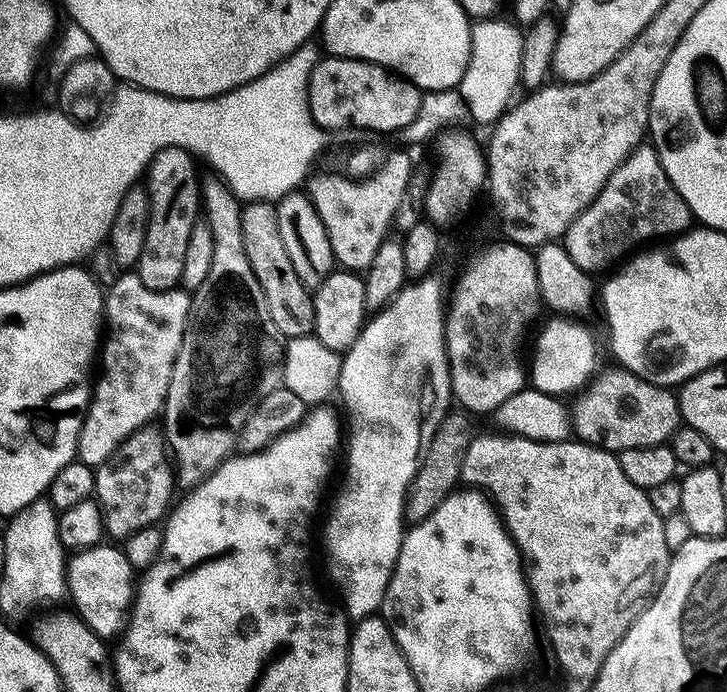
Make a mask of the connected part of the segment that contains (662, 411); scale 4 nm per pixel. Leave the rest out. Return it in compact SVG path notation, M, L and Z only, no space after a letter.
M619 366L599 378L575 397L571 418L577 441L592 444L617 454L639 448L659 448L667 445L672 435L682 427L679 395L671 388L659 388Z

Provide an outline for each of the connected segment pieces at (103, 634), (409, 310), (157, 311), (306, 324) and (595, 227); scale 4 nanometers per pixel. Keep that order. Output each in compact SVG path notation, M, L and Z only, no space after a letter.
M108 547L86 548L69 559L68 596L70 604L72 600L71 607L75 615L84 621L86 627L94 630L98 638L112 642L123 633L127 625L132 602L136 598L138 576L130 566L123 547Z
M429 274L415 282L409 283L386 306L383 310L375 313L364 325L364 332L358 338L358 342L343 357L341 366L341 380L338 391L338 400L344 403L343 415L346 417L346 456L348 452L348 473L344 476L344 493L340 496L340 501L336 504L336 509L328 516L328 525L324 528L324 544L328 554L328 570L333 582L336 584L342 596L342 608L349 619L359 622L367 620L372 615L377 615L387 601L389 582L392 581L396 563L400 557L400 551L404 545L406 535L406 521L404 518L404 507L408 505L408 489L412 487L414 478L418 474L420 464L424 461L426 450L438 430L438 426L443 422L454 404L452 394L452 371L448 365L448 347L446 346L446 292L444 296L444 284L436 277L436 274Z
M124 274L113 288L107 289L104 310L106 313L106 339L102 344L102 367L94 384L92 404L84 418L80 435L79 463L94 470L100 468L138 430L149 427L161 415L168 401L170 378L174 378L174 362L182 350L188 319L192 313L193 297L184 290L159 292L150 290L139 274Z
M249 203L244 208L242 236L246 238L246 256L250 258L250 266L266 294L274 326L278 326L278 330L289 341L311 337L316 331L314 296L302 278L298 278L298 270L294 270L294 262L290 262L290 254L286 254L282 230L278 230L276 204Z
M641 146L610 178L599 198L576 219L574 226L570 226L562 243L574 260L574 266L597 274L607 268L615 269L637 250L653 242L683 236L693 228L690 206L686 206L682 194L674 190L655 147Z

